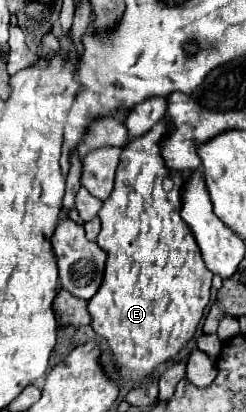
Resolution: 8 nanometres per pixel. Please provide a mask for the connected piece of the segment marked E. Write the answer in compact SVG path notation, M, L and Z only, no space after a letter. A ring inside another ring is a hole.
M161 118L147 134L143 134L143 138L135 138L135 140L131 140L131 142L125 144L125 148L123 148L123 152L121 152L121 162L119 162L119 168L117 168L115 188L113 188L111 196L103 202L103 206L101 206L101 210L99 210L101 232L99 232L99 236L97 236L97 244L99 244L103 250L107 250L109 256L107 256L107 266L105 266L103 284L101 284L99 292L89 300L89 306L87 306L87 308L89 308L89 314L91 314L91 326L93 326L93 330L97 332L97 336L101 336L101 338L107 340L107 344L109 344L109 348L111 348L115 360L117 360L117 364L121 364L119 376L131 378L131 380L135 380L135 382L141 382L141 380L149 378L149 372L151 372L157 364L169 362L169 360L193 338L195 328L197 328L199 320L203 318L205 306L209 304L209 298L211 298L209 292L211 292L211 278L213 278L213 274L205 268L205 262L201 260L197 242L195 242L195 238L193 238L189 226L187 226L185 220L181 218L181 204L183 204L183 202L181 202L181 190L183 190L185 178L183 178L183 174L179 174L179 172L169 172L167 166L165 166L165 162L163 162L163 158L161 158L159 146L161 146L163 138L167 138L167 132L169 132L169 130L167 130L167 118ZM167 176L173 178L173 182L175 182L173 190L169 190L169 192L165 192L165 190L161 188L161 182L163 182L163 178L167 178Z

